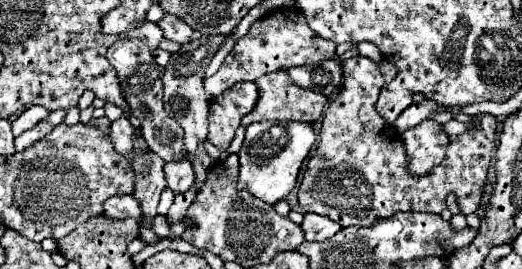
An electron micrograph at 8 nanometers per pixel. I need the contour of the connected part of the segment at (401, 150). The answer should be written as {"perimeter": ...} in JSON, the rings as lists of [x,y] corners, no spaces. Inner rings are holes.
{"perimeter":[[[355,56],[355,58],[343,62],[343,88],[325,112],[315,154],[311,156],[311,160],[307,164],[307,172],[303,174],[303,180],[299,186],[301,210],[305,214],[315,212],[315,214],[327,216],[333,222],[339,222],[341,226],[371,226],[377,220],[391,218],[393,214],[407,212],[407,210],[441,214],[445,210],[447,194],[453,192],[457,196],[457,204],[459,204],[461,212],[473,214],[481,204],[483,186],[487,182],[487,168],[489,168],[491,154],[495,148],[497,118],[493,114],[473,116],[471,118],[473,126],[449,142],[445,160],[439,166],[435,166],[429,174],[415,176],[407,170],[409,160],[407,160],[405,144],[401,142],[401,134],[393,126],[385,124],[385,120],[375,110],[375,102],[379,98],[383,84],[385,82],[383,82],[383,74],[379,72],[379,66],[375,62],[371,62],[369,58]]]}

